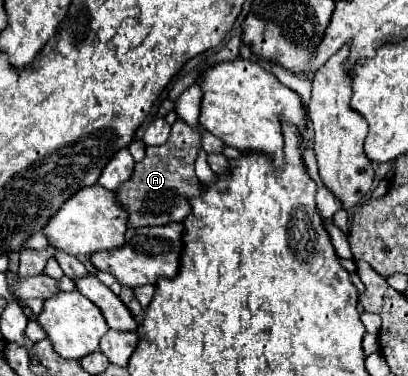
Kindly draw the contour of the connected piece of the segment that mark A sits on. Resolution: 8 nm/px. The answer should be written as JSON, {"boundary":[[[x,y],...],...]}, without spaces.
{"boundary":[[[178,117],[172,125],[170,141],[164,147],[146,147],[146,157],[136,163],[132,179],[116,189],[120,203],[126,205],[126,211],[130,213],[130,227],[168,225],[174,221],[184,221],[190,215],[190,199],[204,193],[204,185],[194,173],[194,163],[202,149],[204,133],[206,129],[202,129],[202,125],[190,127]]]}

